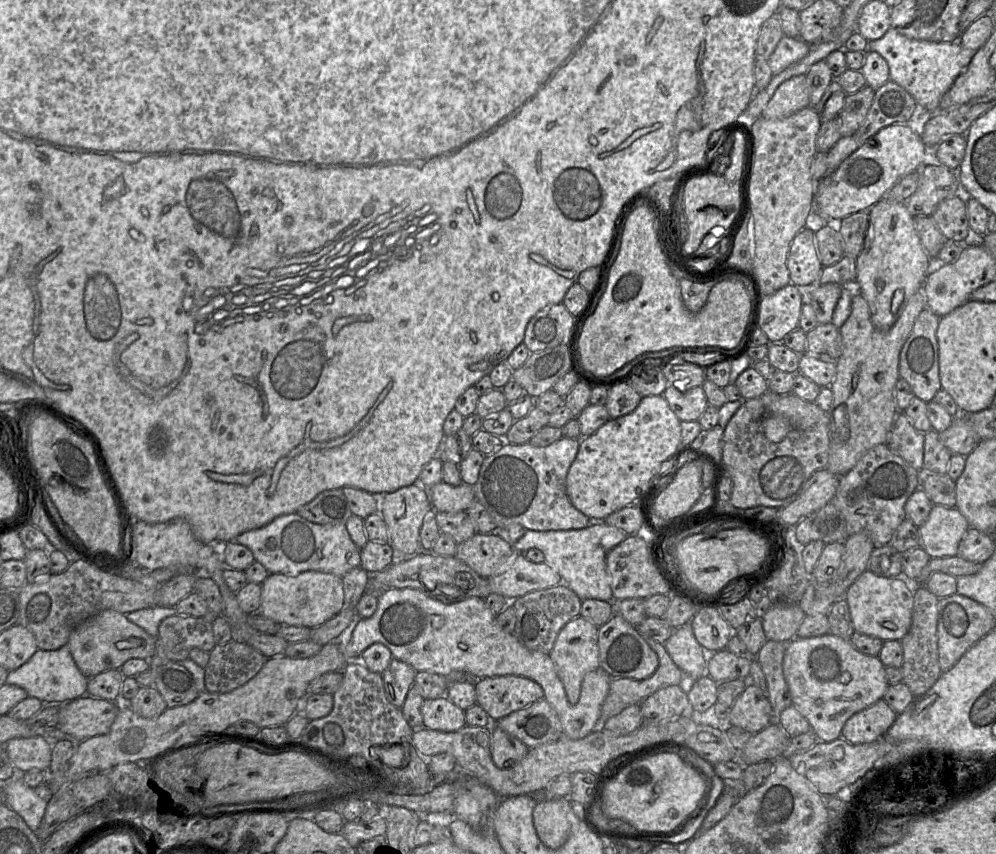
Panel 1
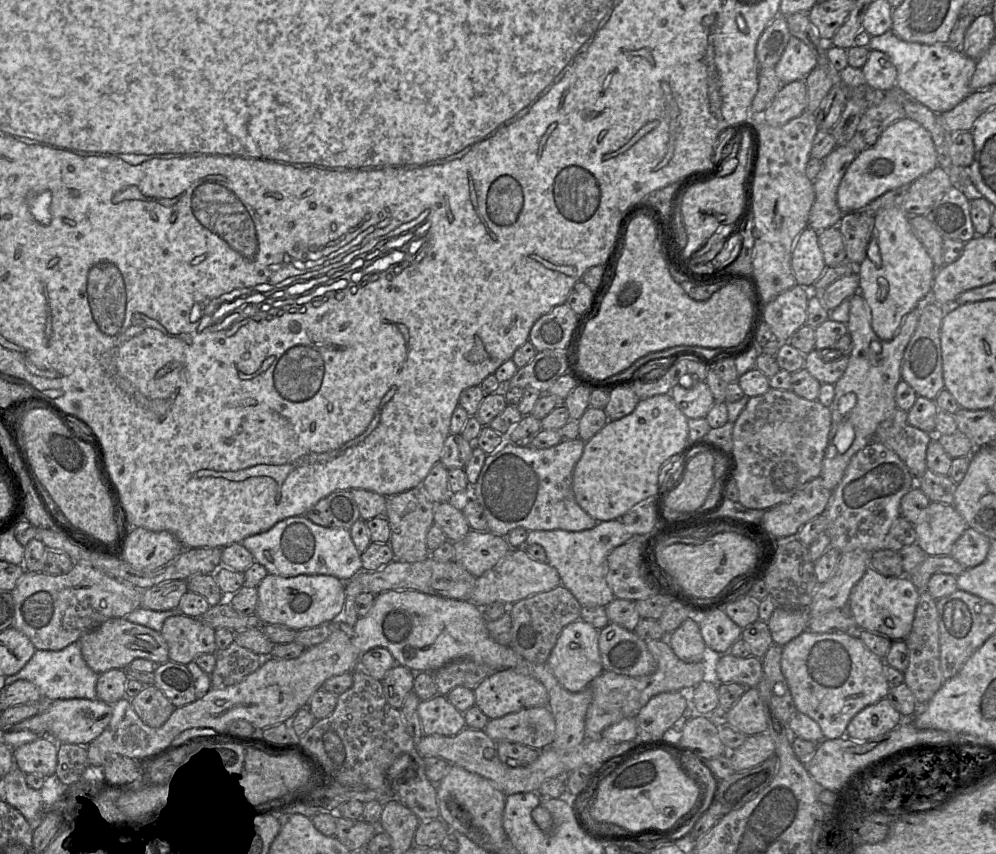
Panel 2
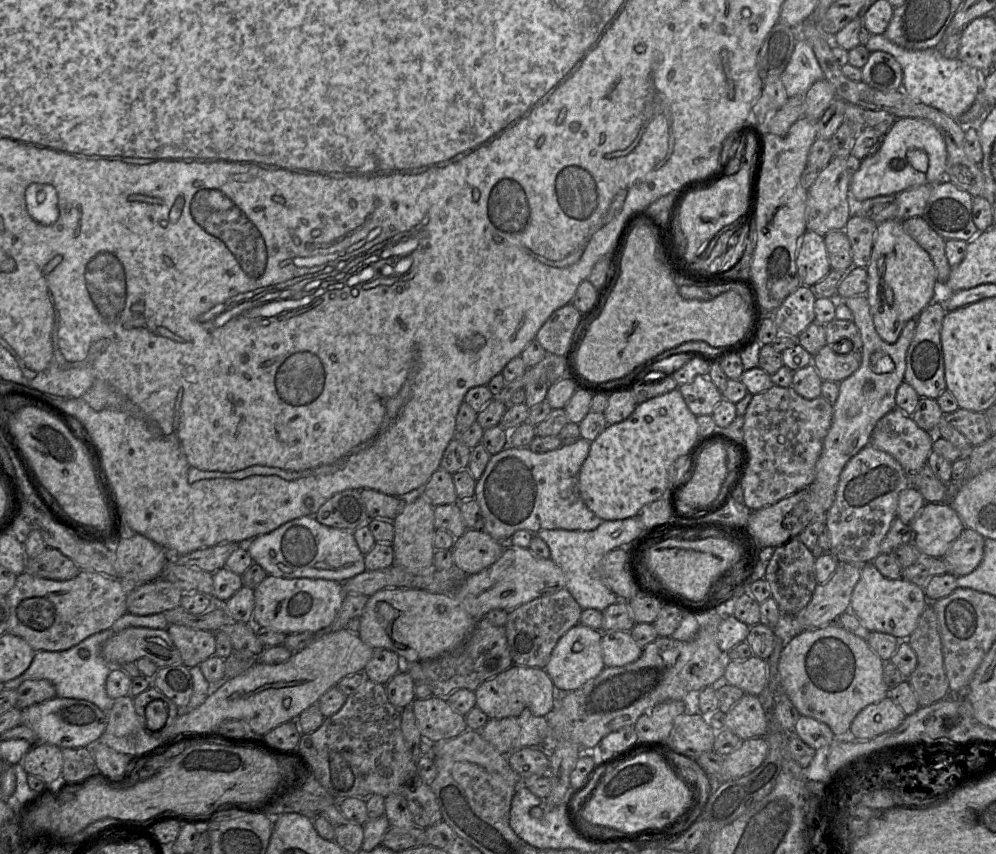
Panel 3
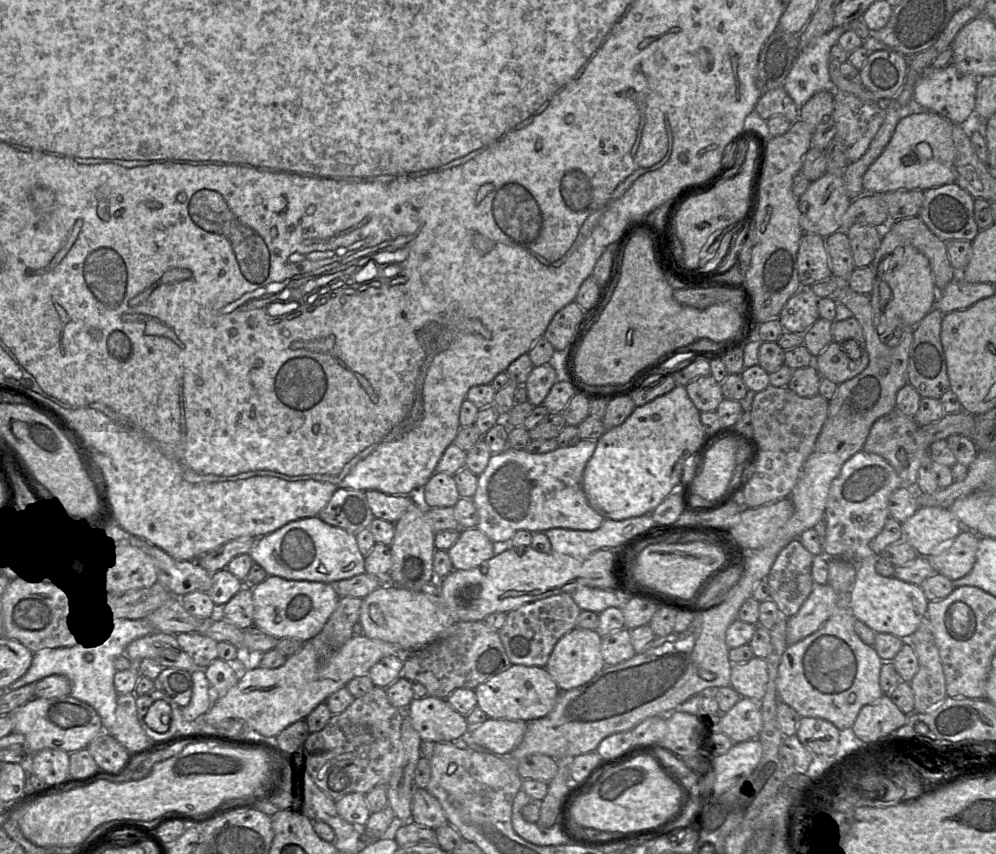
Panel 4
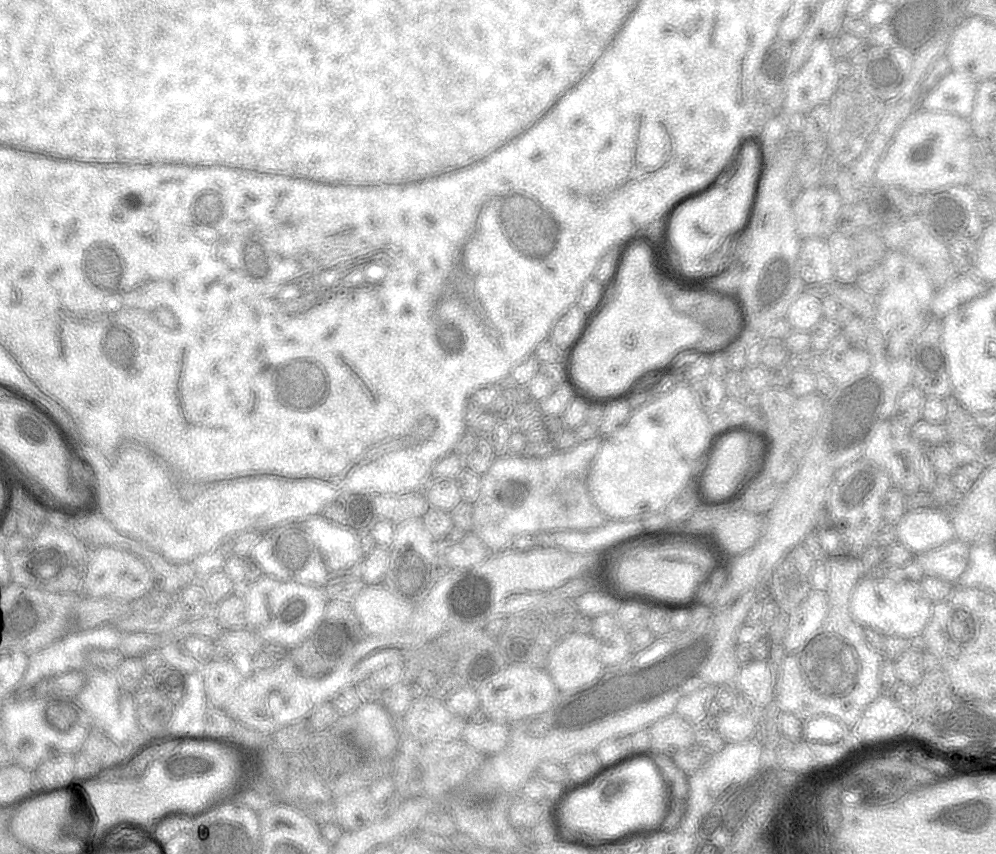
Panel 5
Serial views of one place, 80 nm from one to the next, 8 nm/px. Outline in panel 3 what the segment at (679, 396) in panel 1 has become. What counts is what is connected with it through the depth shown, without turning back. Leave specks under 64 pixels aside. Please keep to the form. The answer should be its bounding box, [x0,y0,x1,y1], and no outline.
[678,375,723,416]

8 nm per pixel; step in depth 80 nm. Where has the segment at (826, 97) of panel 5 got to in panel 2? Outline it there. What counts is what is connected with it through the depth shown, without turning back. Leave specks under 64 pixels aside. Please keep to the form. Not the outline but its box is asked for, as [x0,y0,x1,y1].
[774,36,817,84]

